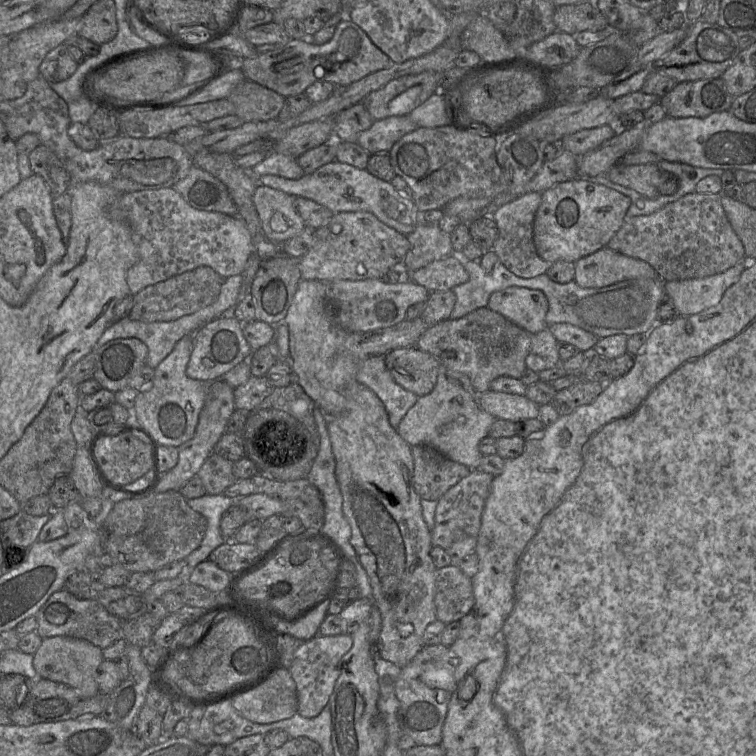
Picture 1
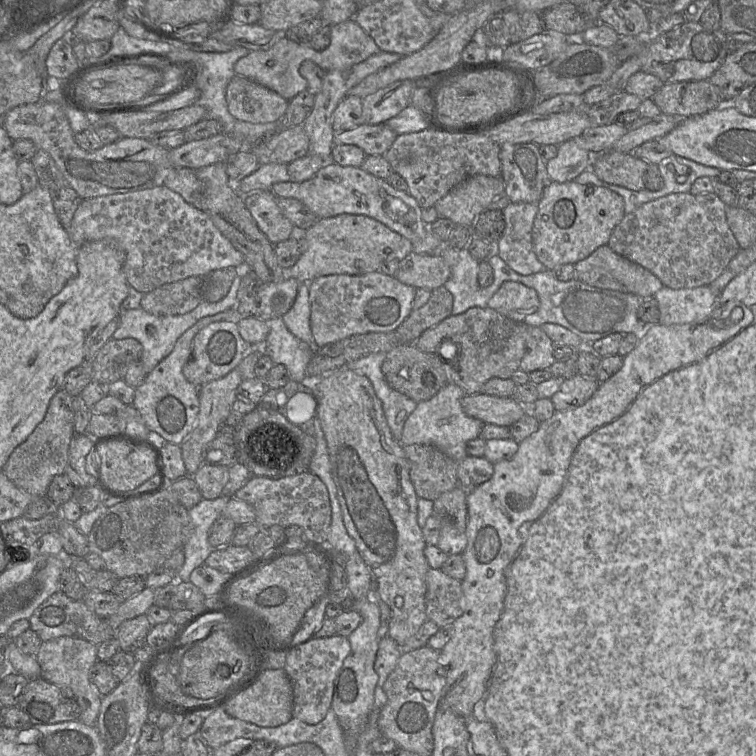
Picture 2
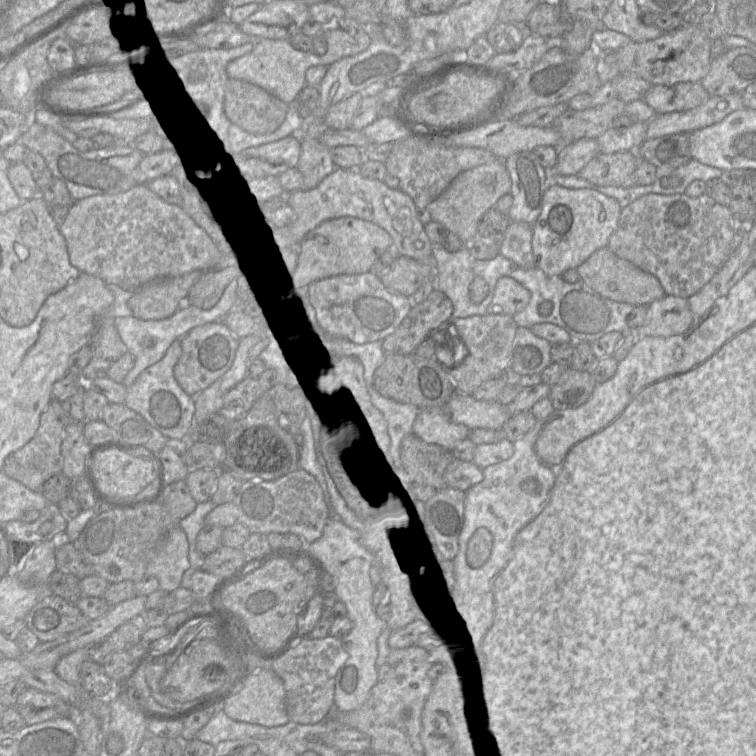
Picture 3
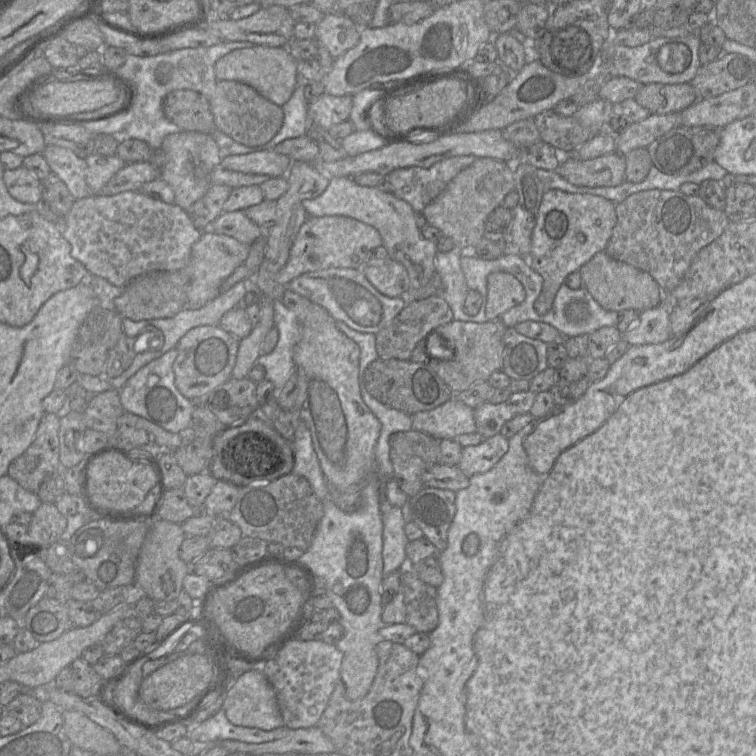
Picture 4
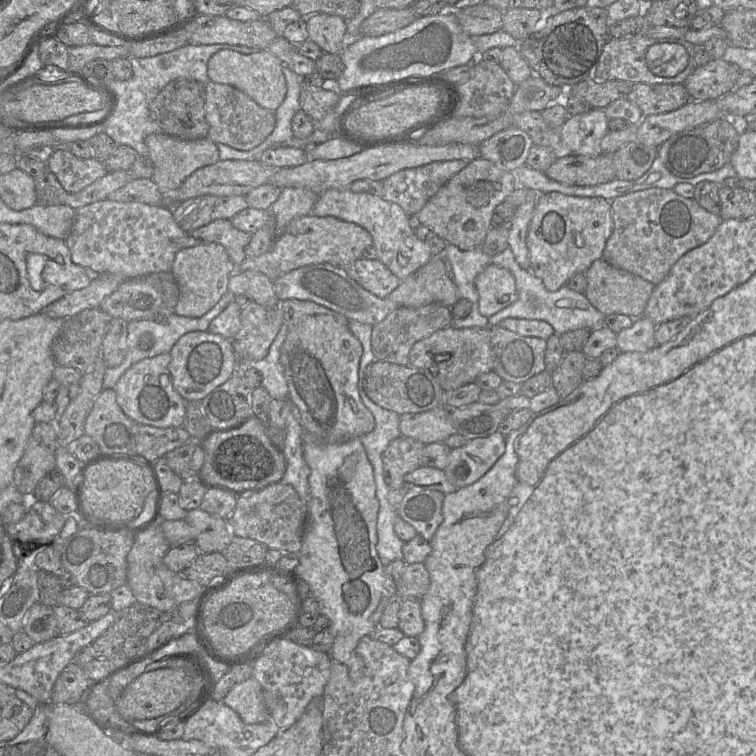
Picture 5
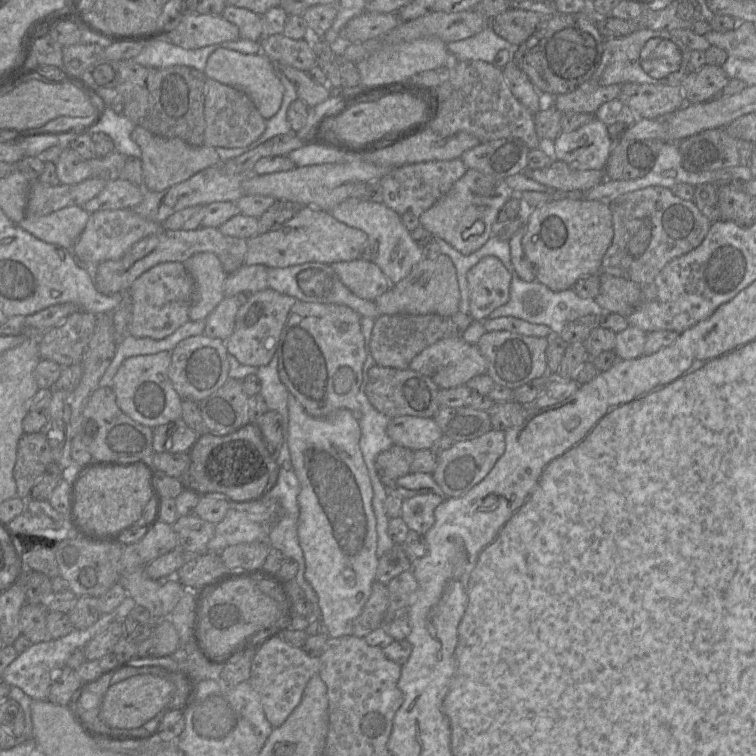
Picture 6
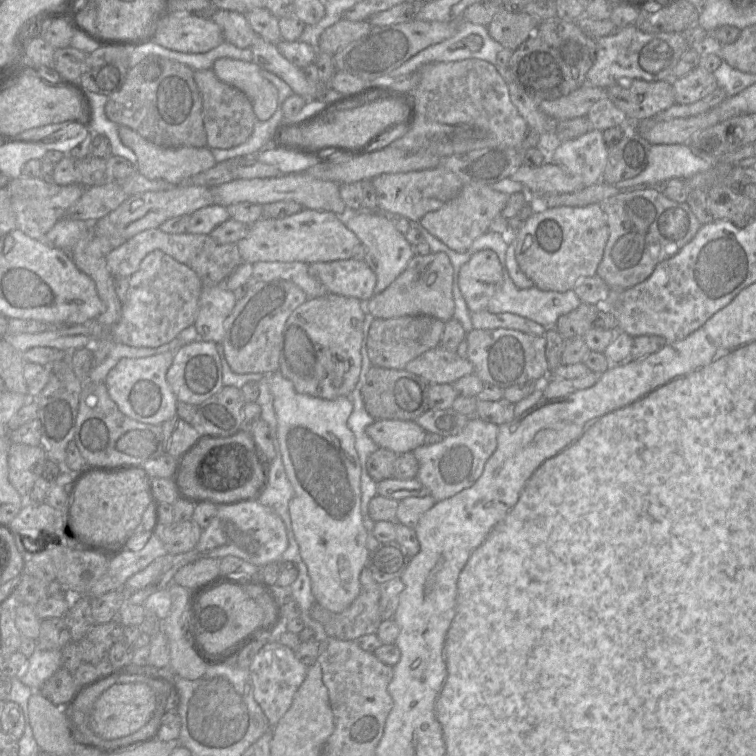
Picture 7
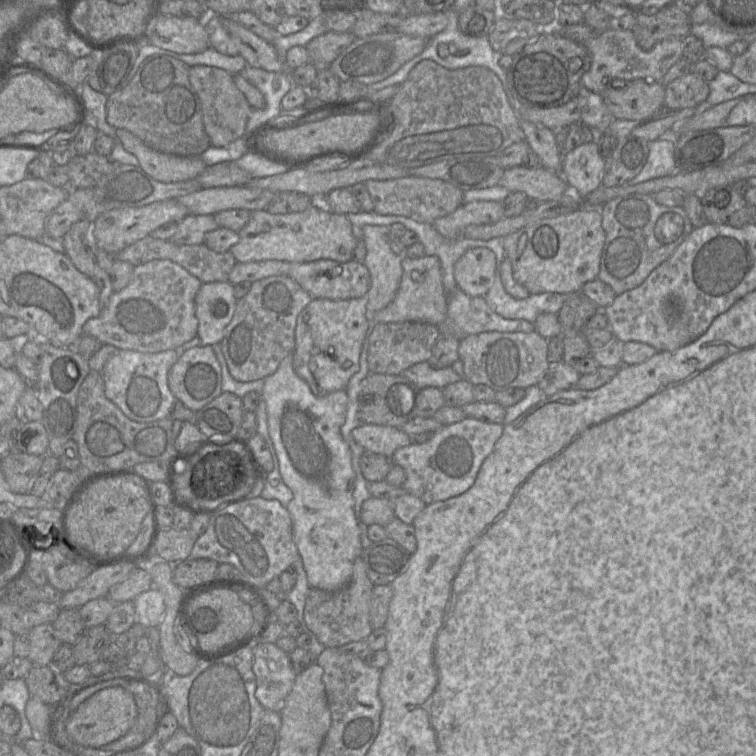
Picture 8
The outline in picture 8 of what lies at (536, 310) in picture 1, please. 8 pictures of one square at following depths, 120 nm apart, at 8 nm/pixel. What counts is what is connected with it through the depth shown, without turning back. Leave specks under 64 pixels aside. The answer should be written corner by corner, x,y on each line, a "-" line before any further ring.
486,247
467,250
454,265
457,288
473,297
484,297
495,281
496,256

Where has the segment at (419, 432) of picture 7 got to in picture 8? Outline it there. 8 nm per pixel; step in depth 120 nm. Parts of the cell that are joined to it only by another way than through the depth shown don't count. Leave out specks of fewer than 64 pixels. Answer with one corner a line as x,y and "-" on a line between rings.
360,424
352,430
352,436
366,451
389,458
398,448
411,444
411,436
393,426

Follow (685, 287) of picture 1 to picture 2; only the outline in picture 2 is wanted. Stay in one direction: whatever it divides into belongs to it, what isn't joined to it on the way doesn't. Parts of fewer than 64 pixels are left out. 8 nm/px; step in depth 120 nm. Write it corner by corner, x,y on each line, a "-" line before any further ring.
707,286
672,289
662,287
654,296
660,310
662,325
687,324
706,317
717,300
717,294

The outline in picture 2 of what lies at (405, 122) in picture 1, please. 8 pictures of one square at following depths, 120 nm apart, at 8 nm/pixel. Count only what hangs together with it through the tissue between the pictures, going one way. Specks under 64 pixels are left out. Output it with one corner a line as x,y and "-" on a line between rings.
361,124
350,130
335,133
334,144
349,144
358,146
367,156
384,155
397,136
396,132
394,132
386,124

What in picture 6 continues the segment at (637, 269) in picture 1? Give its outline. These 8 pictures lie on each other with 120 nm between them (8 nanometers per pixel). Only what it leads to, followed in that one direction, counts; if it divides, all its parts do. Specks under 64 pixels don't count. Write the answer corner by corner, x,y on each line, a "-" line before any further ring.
600,272
600,291
595,302
603,311
628,317
637,307
641,286
624,278

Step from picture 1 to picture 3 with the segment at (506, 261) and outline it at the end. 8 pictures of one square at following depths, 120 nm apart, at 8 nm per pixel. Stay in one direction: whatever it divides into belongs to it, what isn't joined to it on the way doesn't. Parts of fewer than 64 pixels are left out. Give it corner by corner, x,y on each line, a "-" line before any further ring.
510,222
503,240
499,243
500,255
511,260
521,269
536,267
532,251
533,225

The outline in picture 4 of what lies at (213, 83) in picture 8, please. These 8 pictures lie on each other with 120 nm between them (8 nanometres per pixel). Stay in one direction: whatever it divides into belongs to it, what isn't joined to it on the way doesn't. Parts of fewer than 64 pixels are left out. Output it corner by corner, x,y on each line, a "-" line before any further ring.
219,80
209,104
216,129
245,146
266,144
283,125
282,107
264,98
252,87
237,81

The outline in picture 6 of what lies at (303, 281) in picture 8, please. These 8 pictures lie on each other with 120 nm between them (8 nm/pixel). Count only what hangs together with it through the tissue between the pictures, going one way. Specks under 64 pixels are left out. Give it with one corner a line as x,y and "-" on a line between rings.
357,258
331,264
341,282
356,296
374,301
392,284
382,270
372,261

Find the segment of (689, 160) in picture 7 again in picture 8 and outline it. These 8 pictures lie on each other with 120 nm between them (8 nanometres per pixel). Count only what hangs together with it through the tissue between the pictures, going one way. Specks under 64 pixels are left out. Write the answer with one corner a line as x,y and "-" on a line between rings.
672,134
648,141
649,155
641,172
626,185
673,176
680,173
674,160
675,139

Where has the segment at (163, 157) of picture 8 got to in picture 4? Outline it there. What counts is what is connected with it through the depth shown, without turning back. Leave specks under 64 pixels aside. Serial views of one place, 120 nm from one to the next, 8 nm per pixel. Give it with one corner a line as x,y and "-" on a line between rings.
180,131
167,135
162,143
165,165
160,170
160,178
174,191
175,204
187,211
210,188
211,173
221,162
220,150
209,133

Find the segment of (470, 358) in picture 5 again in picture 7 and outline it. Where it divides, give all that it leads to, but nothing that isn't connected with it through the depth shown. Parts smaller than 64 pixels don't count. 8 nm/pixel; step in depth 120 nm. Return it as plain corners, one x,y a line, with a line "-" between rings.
440,346
413,359
404,369
418,375
430,384
453,384
461,377
474,373
474,366
468,358
461,358
456,352
448,351

